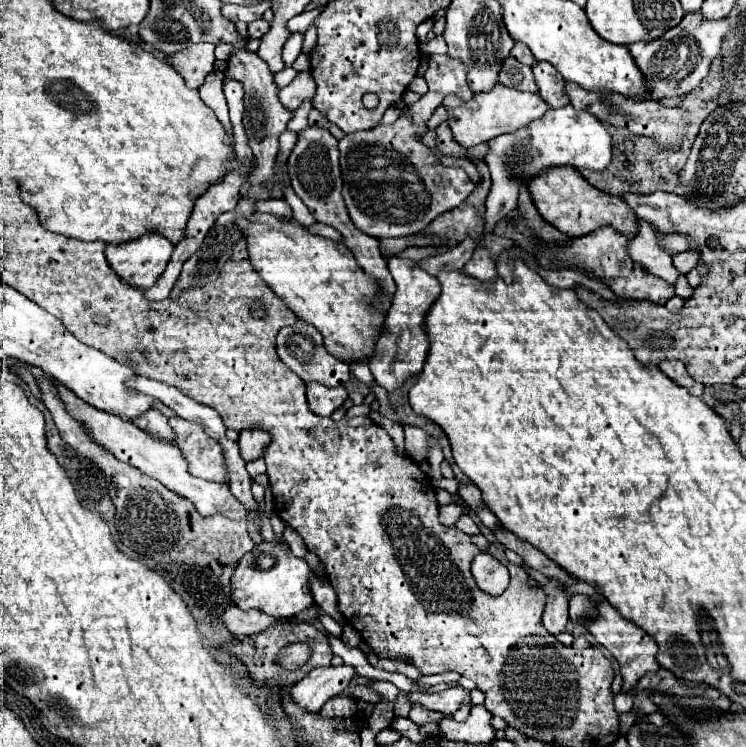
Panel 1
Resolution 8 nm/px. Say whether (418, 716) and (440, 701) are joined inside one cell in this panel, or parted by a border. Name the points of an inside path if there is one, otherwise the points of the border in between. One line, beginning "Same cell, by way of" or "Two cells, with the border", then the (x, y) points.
Two cells, with the border (411, 706), (420, 705), (423, 706), (423, 709), (426, 709), (427, 711), (436, 711), (444, 714), (445, 717)

